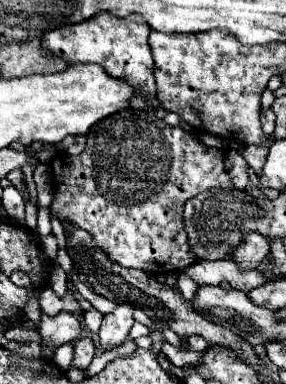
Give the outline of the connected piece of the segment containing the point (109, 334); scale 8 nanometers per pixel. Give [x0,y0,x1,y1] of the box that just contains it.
[99,303,133,349]

